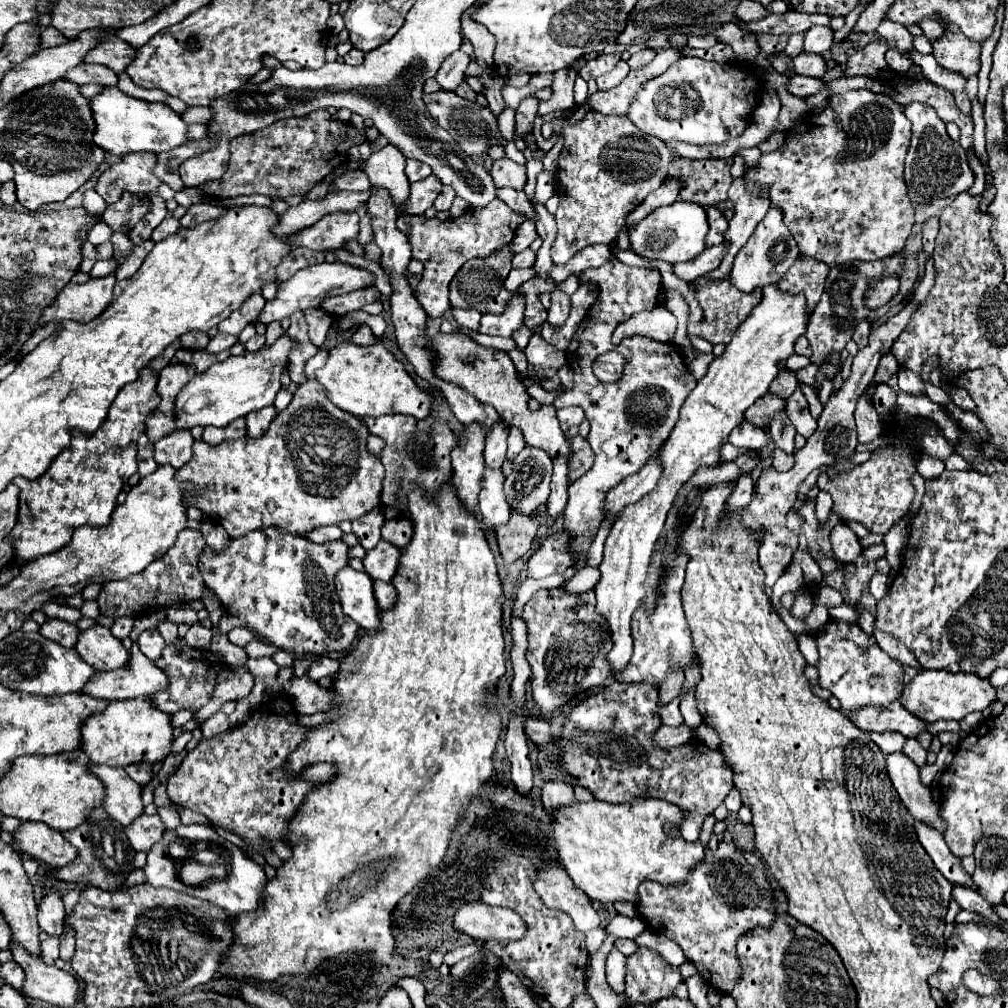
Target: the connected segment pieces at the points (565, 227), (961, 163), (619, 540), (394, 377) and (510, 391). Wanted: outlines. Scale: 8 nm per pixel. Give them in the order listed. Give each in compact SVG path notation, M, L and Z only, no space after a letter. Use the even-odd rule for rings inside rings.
M588 113L578 123L562 125L564 147L558 155L558 197L560 207L554 215L558 235L552 247L556 265L570 261L576 251L594 243L612 243L626 215L634 211L648 193L658 189L666 177L668 163L678 155L664 141L644 135L628 117Z
M910 103L906 105L906 117L912 123L912 139L910 139L910 149L906 155L906 171L904 171L904 181L908 187L910 201L930 203L934 199L956 197L960 191L966 191L974 183L974 173L968 167L964 149L960 147L960 143L948 137L944 123L938 119L934 109L922 103Z
M776 285L762 287L760 305L754 307L754 311L738 327L724 353L710 363L706 375L696 383L684 401L680 419L660 449L664 473L658 481L658 487L650 491L646 499L626 507L622 517L612 525L604 545L604 561L600 565L602 577L594 587L594 593L596 609L608 619L612 629L614 647L608 653L608 663L614 671L624 669L632 657L630 621L634 611L640 605L646 605L648 613L654 609L656 587L648 587L646 581L650 575L658 573L654 561L658 561L662 553L662 549L658 549L662 547L660 535L678 491L698 467L714 467L720 463L720 447L728 441L730 431L744 421L746 409L768 393L770 383L780 371L778 363L786 361L794 353L794 343L800 335L804 335L808 319L808 303L802 293L788 293Z
M344 341L328 351L328 361L322 369L316 371L318 383L326 389L326 397L356 417L380 417L380 415L410 415L414 419L424 419L430 413L432 397L416 387L410 375L404 371L404 365L382 345L362 347L350 341Z
M438 333L436 339L432 339L430 343L432 343L434 351L438 353L438 361L434 363L434 373L440 379L450 381L454 385L460 385L462 389L466 389L470 395L474 395L482 403L494 405L496 411L502 415L502 419L508 425L514 425L514 427L524 431L526 445L544 449L552 457L572 455L572 449L566 443L564 433L558 425L556 409L552 405L544 405L538 411L528 409L528 399L530 397L526 393L526 387L518 379L518 371L516 371L516 367L512 365L510 357L504 351L486 349L482 345L476 345L470 337L466 337L462 333ZM468 355L476 355L476 361L472 365L466 363Z

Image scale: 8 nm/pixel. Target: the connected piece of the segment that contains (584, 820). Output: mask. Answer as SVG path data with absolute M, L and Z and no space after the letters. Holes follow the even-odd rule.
M646 797L626 803L574 801L552 811L550 821L554 825L554 847L560 865L576 889L592 901L636 903L642 881L650 879L660 885L680 883L704 859L704 845L682 839L682 813L674 803L664 799ZM664 825L670 825L670 835L664 835Z

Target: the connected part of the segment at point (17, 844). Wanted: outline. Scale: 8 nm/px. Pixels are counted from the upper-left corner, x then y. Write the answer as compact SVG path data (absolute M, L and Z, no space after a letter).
M22 823L12 837L12 847L18 853L40 859L52 867L64 867L78 855L78 851L62 837L60 831L54 831L44 823Z

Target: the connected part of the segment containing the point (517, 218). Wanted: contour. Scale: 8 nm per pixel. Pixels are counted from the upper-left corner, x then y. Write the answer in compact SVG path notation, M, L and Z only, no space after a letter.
M494 199L490 207L480 207L478 211L468 209L462 217L458 219L428 219L428 217L412 217L412 215L400 215L398 217L398 229L408 237L408 243L412 247L412 257L422 261L424 271L422 271L422 281L414 289L414 297L422 305L428 317L438 319L442 317L448 309L448 285L456 271L474 257L486 257L492 251L508 245L514 237L516 227L522 223L522 215L516 211L510 211L506 203L500 199Z

